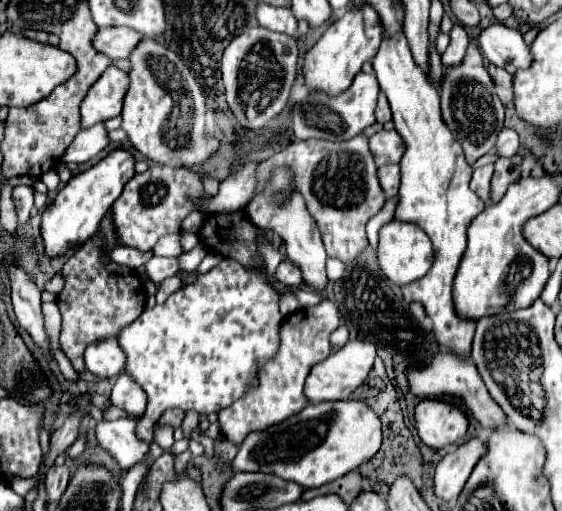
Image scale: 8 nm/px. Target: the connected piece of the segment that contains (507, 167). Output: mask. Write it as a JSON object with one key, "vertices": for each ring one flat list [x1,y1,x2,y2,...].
{"vertices":[[514,155,510,159,498,159,494,163,494,177,490,181,490,201,488,203,498,203,504,193,506,193,506,187,510,183,514,183,516,179,520,179,520,163,522,163,522,157,520,155]]}

